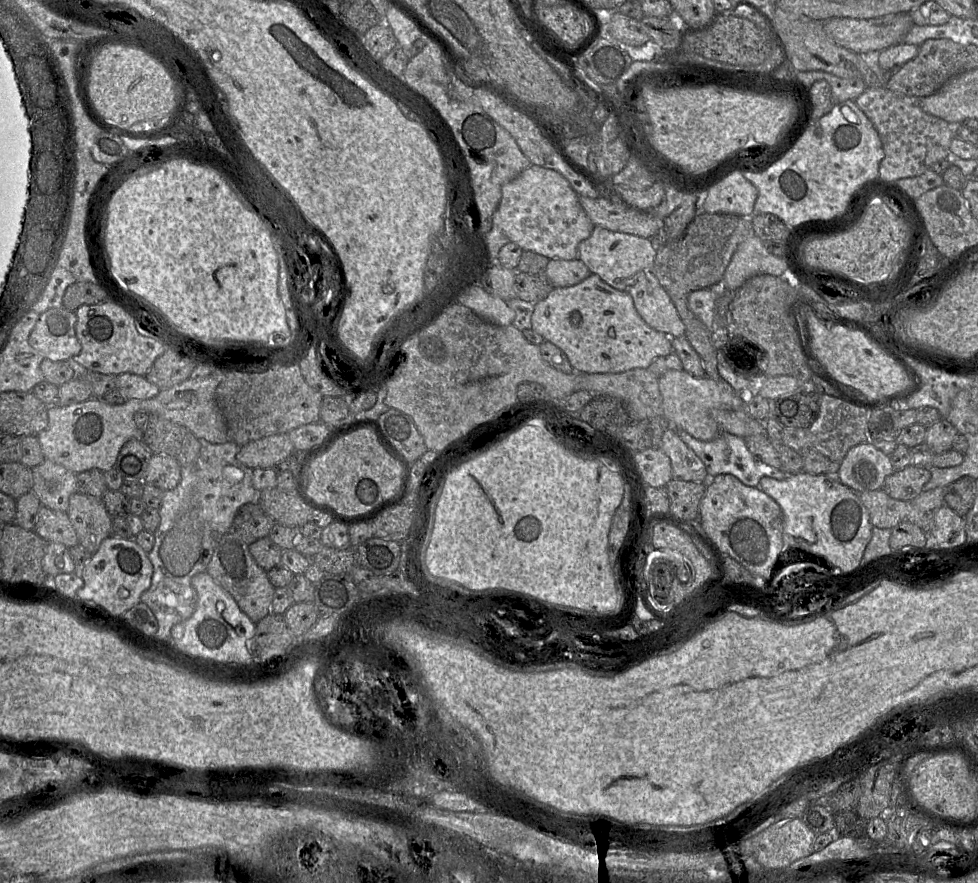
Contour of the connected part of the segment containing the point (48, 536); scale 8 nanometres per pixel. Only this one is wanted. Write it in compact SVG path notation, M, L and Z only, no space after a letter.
M41 507L33 531L46 543L59 543L69 549L79 544L66 512Z

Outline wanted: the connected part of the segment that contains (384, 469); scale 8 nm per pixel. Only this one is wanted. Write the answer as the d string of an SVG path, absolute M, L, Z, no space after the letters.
M361 428L338 438L325 452L318 455L310 464L307 472L307 495L318 503L331 506L345 517L364 515L376 504L400 490L403 477L401 464L394 459L379 440L377 432L371 428Z

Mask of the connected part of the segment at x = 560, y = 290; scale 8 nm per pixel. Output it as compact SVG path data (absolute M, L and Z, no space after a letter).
M590 274L576 285L554 288L545 299L535 304L531 322L533 330L567 355L574 371L578 373L619 373L648 368L656 358L673 351L673 336L649 326L637 312L628 291L611 287L596 274Z

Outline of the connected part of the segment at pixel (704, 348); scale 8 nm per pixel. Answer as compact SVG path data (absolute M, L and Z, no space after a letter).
M699 212L679 239L658 243L652 272L673 301L685 325L685 336L702 360L705 376L713 380L721 379L714 335L710 334L704 323L691 311L688 296L695 290L719 284L737 247L750 234L754 232L749 217Z

